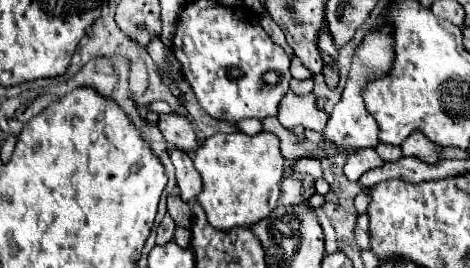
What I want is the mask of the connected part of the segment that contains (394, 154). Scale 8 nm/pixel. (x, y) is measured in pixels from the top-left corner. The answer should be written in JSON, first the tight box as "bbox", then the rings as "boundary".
{"bbox":[376,144,402,160],"boundary":[[[378,144],[376,152],[382,160],[400,160],[402,158],[402,150],[398,146],[392,146],[392,144]]]}

